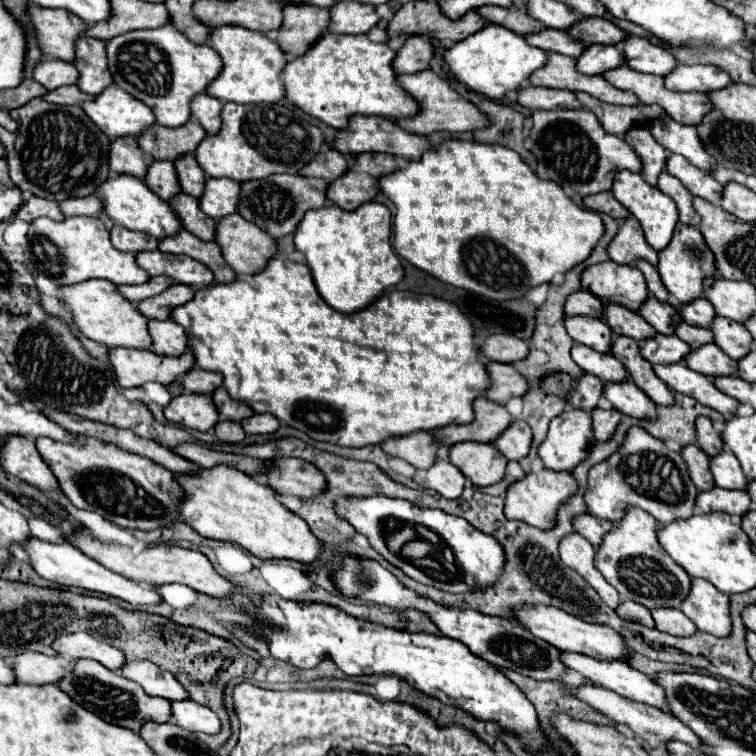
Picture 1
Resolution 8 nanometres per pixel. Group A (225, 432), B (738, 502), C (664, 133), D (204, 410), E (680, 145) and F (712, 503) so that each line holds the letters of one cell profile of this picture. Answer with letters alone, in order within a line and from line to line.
A
B F
C E
D

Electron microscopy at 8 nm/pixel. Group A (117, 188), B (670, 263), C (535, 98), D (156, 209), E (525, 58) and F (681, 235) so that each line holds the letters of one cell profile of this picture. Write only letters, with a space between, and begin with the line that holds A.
A D
B F
C
E

